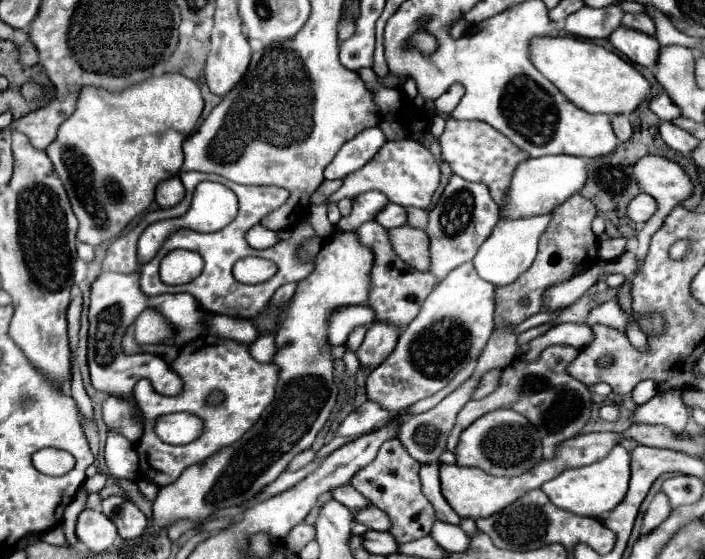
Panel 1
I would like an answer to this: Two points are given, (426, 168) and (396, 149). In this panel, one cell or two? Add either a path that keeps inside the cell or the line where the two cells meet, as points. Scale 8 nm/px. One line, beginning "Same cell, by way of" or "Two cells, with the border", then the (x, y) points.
Same cell, by way of (402, 155)

